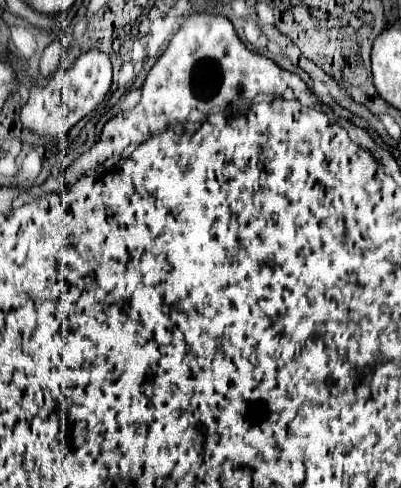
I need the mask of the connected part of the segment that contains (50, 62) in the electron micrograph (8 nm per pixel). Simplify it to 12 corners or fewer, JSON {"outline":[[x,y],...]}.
{"outline":[[55,40],[39,58],[39,78],[55,74],[63,44]]}

